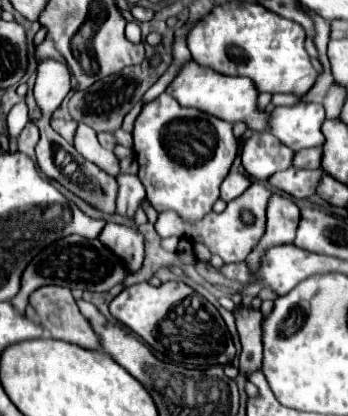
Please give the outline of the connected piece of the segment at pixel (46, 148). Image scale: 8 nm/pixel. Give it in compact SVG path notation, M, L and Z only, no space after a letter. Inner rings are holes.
M42 120L36 122L40 126L40 142L36 146L36 160L38 160L38 166L42 170L44 176L48 178L54 178L58 180L62 186L66 186L70 192L74 192L78 198L84 198L86 202L90 202L92 206L104 210L104 212L114 212L116 206L114 206L114 200L116 200L116 178L106 174L104 170L100 170L94 162L90 160L84 160L76 148L66 142L52 126L50 122Z

